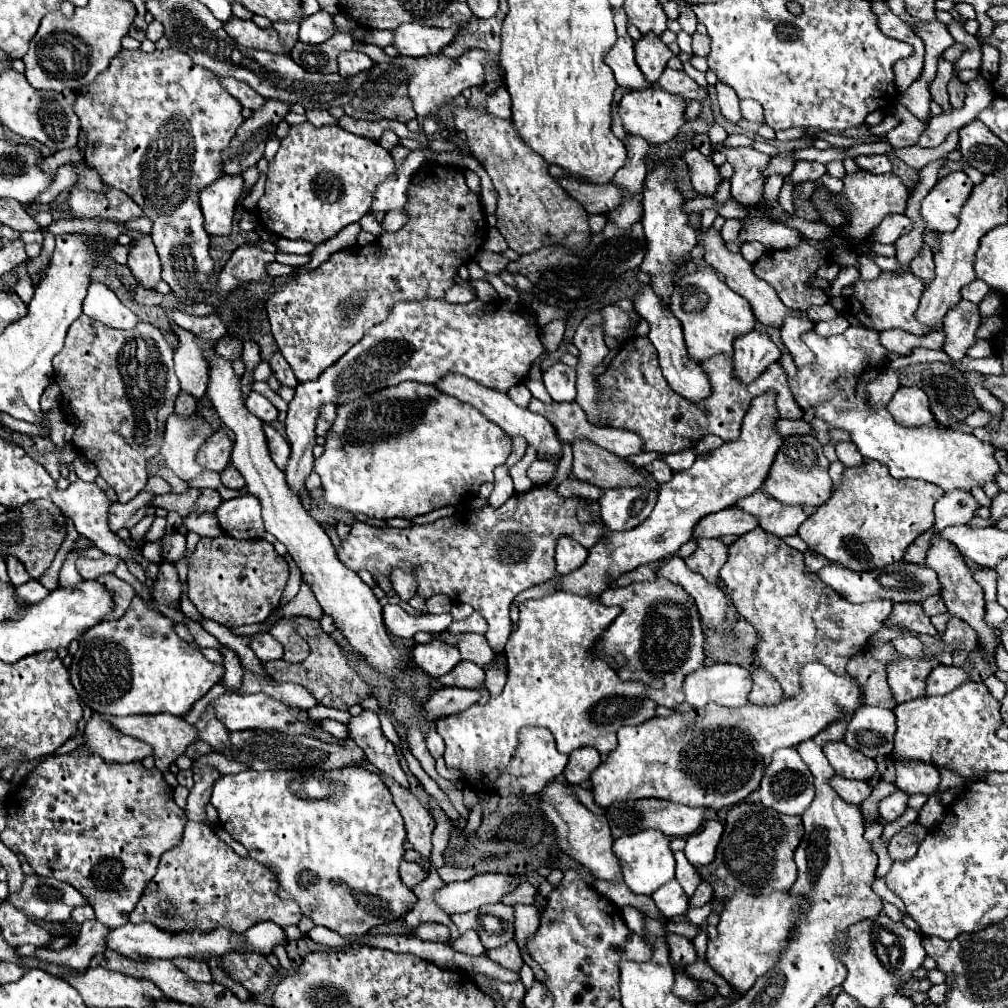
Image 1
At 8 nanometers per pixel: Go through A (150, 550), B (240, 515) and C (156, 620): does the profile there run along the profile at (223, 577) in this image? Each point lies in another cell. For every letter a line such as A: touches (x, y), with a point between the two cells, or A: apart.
A: apart
B: touches (240, 539)
C: apart

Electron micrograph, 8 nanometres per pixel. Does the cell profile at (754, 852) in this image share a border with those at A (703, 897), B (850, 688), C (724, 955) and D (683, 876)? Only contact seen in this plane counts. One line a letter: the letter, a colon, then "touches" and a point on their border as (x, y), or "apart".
A: touches (712, 887)
B: touches (736, 804)
C: touches (750, 895)
D: touches (697, 872)

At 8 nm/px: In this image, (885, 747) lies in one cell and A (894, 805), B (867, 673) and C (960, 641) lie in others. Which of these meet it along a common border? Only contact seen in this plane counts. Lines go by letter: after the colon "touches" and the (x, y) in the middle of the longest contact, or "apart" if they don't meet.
A: apart
B: touches (877, 706)
C: apart

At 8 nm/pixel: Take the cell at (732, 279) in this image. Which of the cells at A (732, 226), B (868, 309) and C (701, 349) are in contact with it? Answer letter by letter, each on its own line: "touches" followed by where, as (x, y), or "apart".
A: touches (721, 236)
B: apart
C: touches (743, 298)

